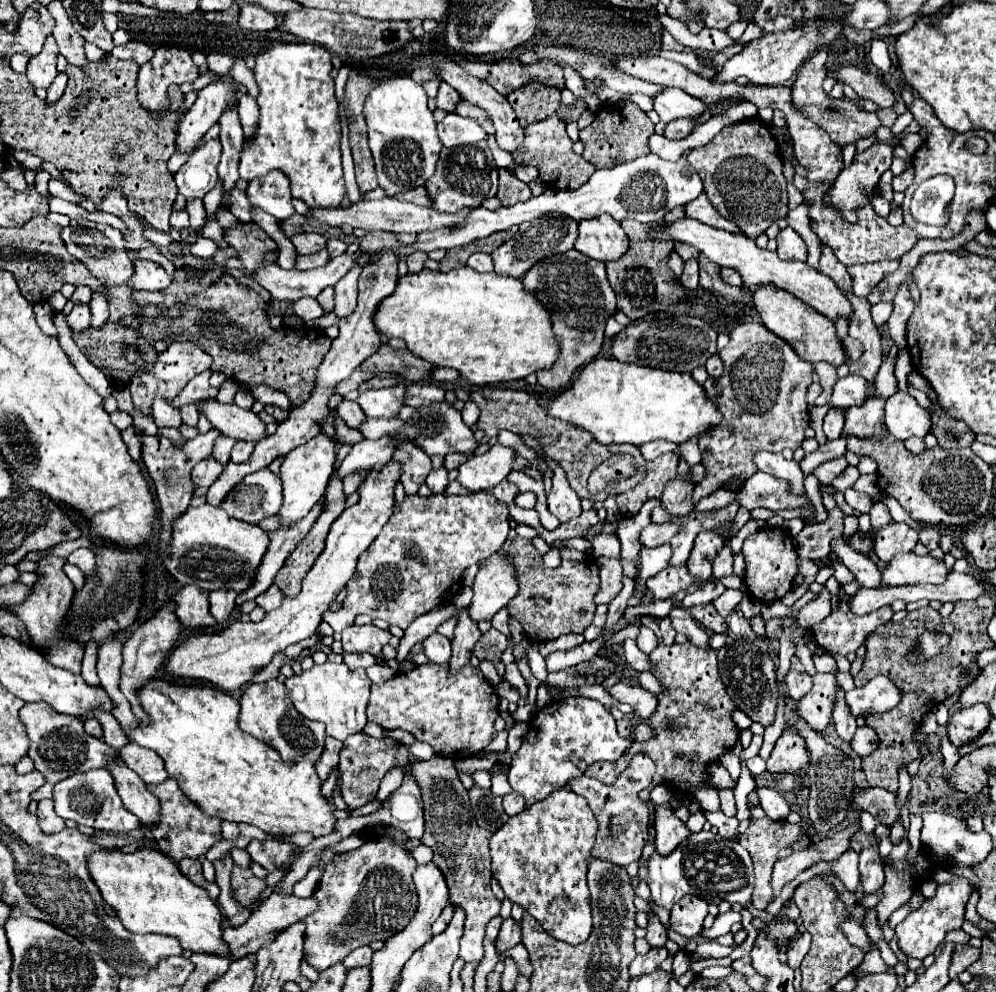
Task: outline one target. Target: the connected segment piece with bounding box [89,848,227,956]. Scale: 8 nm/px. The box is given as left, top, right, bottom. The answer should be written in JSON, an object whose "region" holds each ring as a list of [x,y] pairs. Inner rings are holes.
{"region":[[[139,848],[133,854],[97,852],[89,856],[89,872],[103,900],[117,910],[119,920],[135,934],[167,934],[179,940],[183,950],[227,956],[223,942],[223,914],[207,894],[177,868],[177,862],[155,848]]]}

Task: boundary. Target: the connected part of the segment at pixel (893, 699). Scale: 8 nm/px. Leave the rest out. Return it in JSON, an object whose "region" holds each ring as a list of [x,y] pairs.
{"region":[[[875,676],[863,688],[853,688],[845,694],[851,716],[871,716],[887,712],[899,702],[899,688],[887,676]]]}

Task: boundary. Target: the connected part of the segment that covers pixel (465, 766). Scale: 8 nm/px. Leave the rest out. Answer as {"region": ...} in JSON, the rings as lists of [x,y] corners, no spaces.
{"region":[[[470,756],[469,758],[459,759],[455,761],[456,769],[464,774],[472,775],[477,770],[488,769],[495,764],[493,757],[478,758]]]}

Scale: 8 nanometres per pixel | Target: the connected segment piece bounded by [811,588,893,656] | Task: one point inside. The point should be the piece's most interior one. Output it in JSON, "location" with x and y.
{"location":[842,632]}

